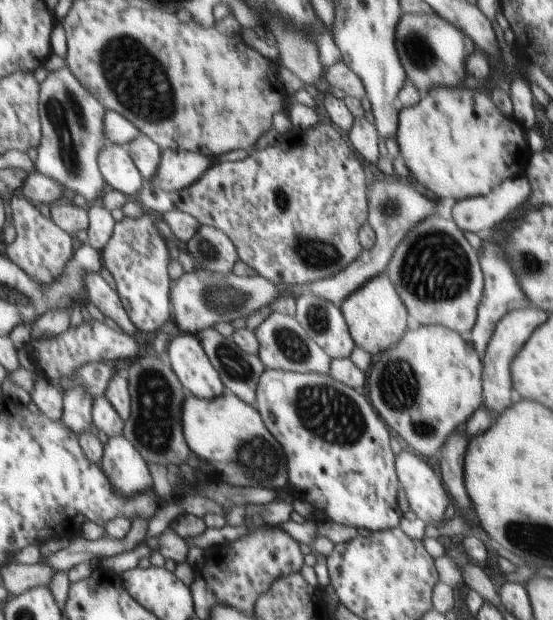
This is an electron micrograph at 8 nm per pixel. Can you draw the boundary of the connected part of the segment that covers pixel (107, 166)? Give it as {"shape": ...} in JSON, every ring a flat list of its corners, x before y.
{"shape":[[109,140,100,154,99,162,106,181,112,187,124,192,126,197,137,197,145,180,124,145]]}

